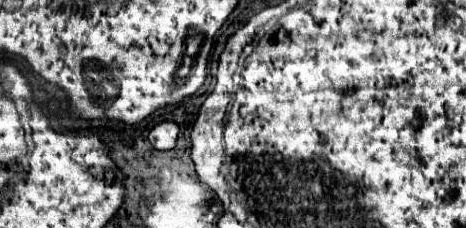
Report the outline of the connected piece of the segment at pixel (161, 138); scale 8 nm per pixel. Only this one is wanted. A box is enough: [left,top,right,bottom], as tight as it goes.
[148,121,178,151]

